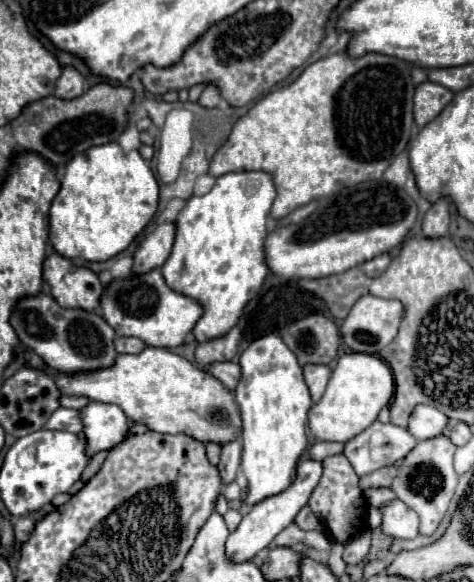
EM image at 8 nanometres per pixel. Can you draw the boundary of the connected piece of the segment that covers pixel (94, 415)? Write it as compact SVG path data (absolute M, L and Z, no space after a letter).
M91 402L89 406L85 406L81 410L81 418L83 418L83 432L85 432L85 440L87 440L87 452L93 456L99 450L111 450L117 444L123 442L125 432L129 430L129 420L125 418L123 410L119 406L113 404L103 404L103 402Z

